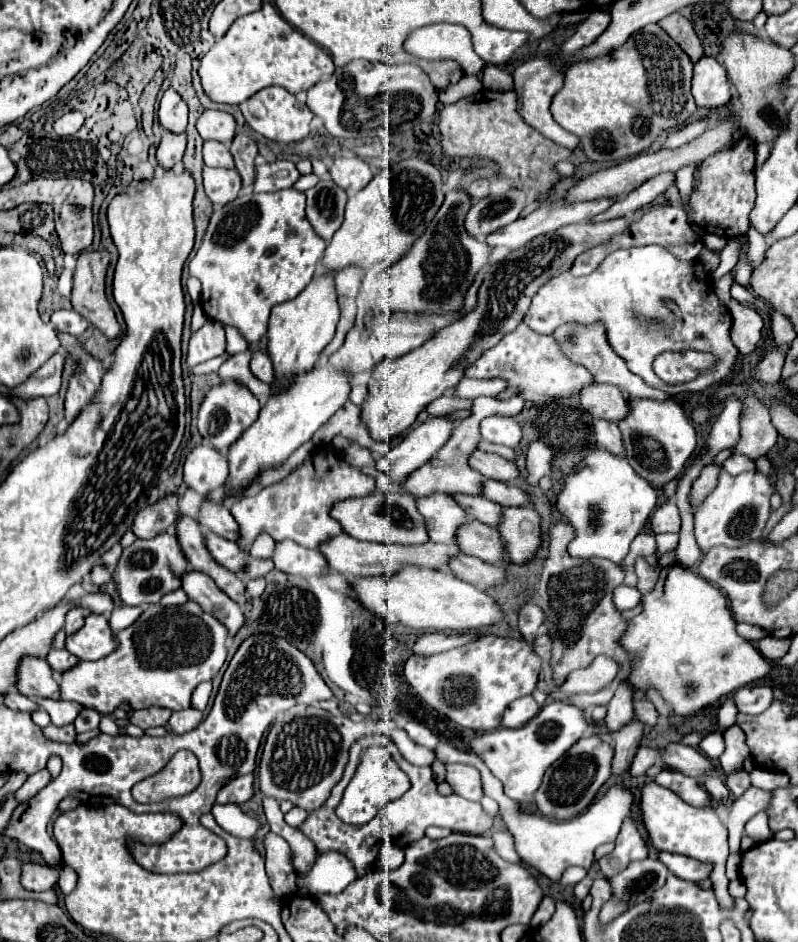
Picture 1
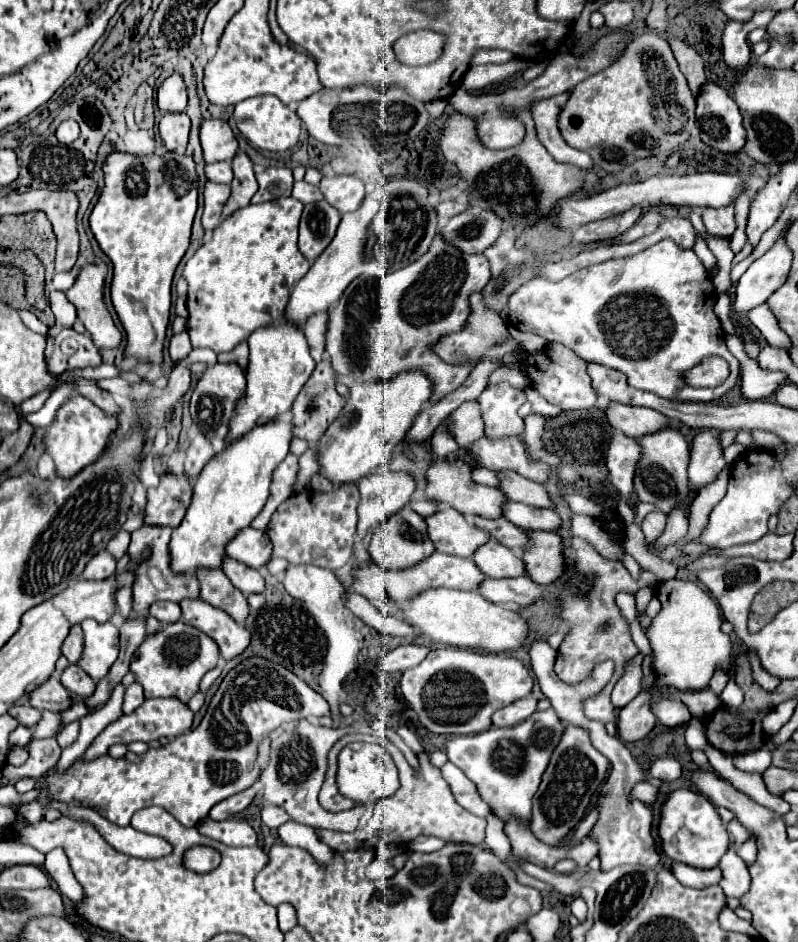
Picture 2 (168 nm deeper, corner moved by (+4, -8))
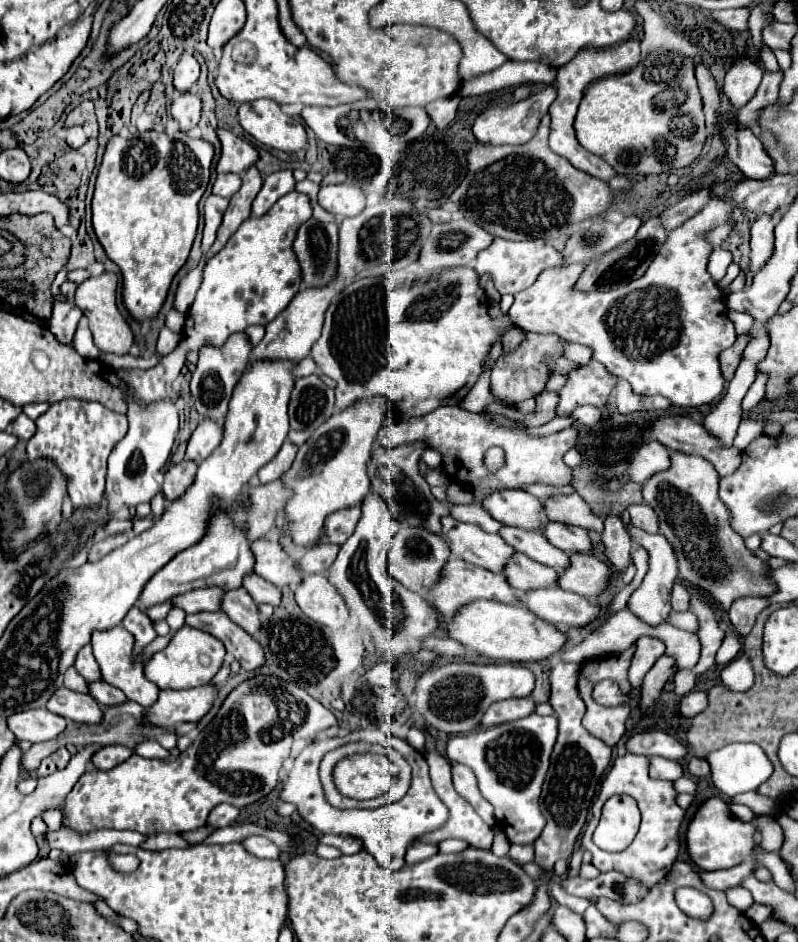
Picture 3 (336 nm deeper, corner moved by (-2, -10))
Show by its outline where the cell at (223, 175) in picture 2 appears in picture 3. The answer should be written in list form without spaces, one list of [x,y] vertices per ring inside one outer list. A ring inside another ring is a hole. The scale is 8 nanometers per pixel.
[[[218,173],[212,191],[222,197],[232,197],[240,189],[240,183],[242,183],[242,179],[236,173]]]

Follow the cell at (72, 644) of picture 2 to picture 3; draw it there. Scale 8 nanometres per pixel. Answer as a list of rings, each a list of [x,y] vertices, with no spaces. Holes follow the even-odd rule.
[[[86,645],[80,649],[74,667],[78,669],[78,673],[86,679],[86,681],[98,681],[100,679],[100,667],[92,655],[92,647]]]

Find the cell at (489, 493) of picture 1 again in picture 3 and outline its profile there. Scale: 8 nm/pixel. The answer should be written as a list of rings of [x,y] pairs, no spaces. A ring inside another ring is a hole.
[[[548,521],[546,525],[542,525],[542,535],[558,549],[566,551],[566,553],[574,553],[574,551],[590,551],[590,537],[586,533],[586,529],[582,527],[574,527],[574,525],[566,525],[566,523],[558,523],[558,521]]]

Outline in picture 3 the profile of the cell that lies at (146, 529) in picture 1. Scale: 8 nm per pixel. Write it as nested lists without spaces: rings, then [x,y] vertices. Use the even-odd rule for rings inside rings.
[[[182,461],[178,465],[168,467],[168,471],[164,475],[164,483],[162,483],[162,493],[168,503],[178,499],[194,483],[196,467],[198,465],[194,465],[190,461]]]

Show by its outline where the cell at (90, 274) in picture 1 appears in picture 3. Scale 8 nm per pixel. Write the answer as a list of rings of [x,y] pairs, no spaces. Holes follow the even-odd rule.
[[[108,271],[98,275],[98,277],[86,279],[76,289],[76,305],[82,309],[84,317],[90,323],[90,331],[94,335],[96,347],[104,353],[124,355],[130,351],[130,347],[134,343],[134,335],[130,331],[130,325],[126,323],[126,319],[120,315],[120,311],[116,307],[116,283],[118,283],[118,277],[114,273],[108,273]]]

